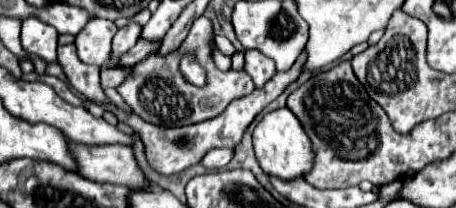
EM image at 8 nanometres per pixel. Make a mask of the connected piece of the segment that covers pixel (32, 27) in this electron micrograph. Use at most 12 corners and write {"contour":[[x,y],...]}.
{"contour":[[23,20],[21,46],[45,62],[57,60],[57,30]]}

